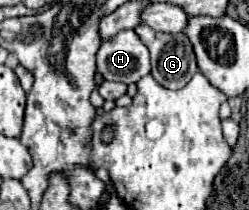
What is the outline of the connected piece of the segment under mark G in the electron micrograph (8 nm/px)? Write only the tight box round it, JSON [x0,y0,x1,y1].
[136,25,198,89]

